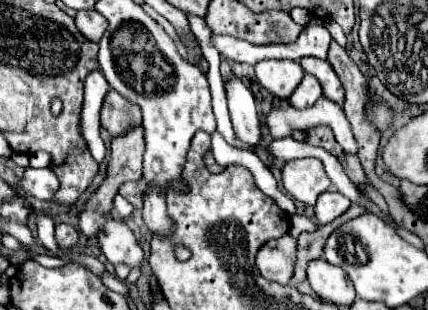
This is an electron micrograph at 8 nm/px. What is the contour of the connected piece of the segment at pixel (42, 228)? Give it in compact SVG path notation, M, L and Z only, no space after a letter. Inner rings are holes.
M35 215L35 219L37 225L38 242L42 243L43 247L59 257L60 254L66 254L63 250L59 249L56 243L54 236L55 224L53 220L50 217L42 217L40 215Z

